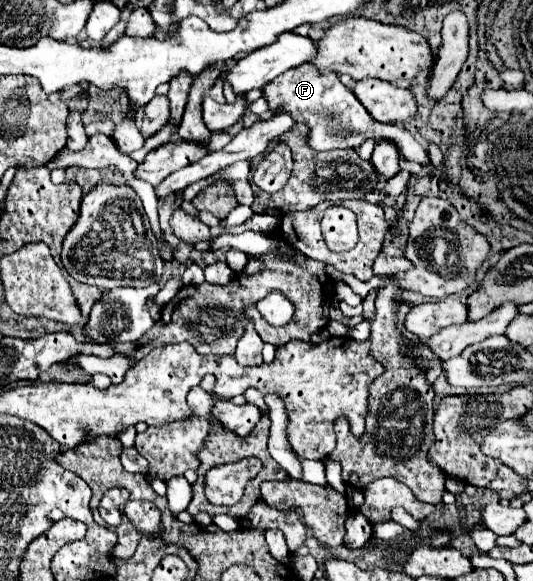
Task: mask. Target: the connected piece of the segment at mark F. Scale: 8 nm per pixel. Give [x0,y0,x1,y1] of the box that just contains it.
[264,63,432,167]

